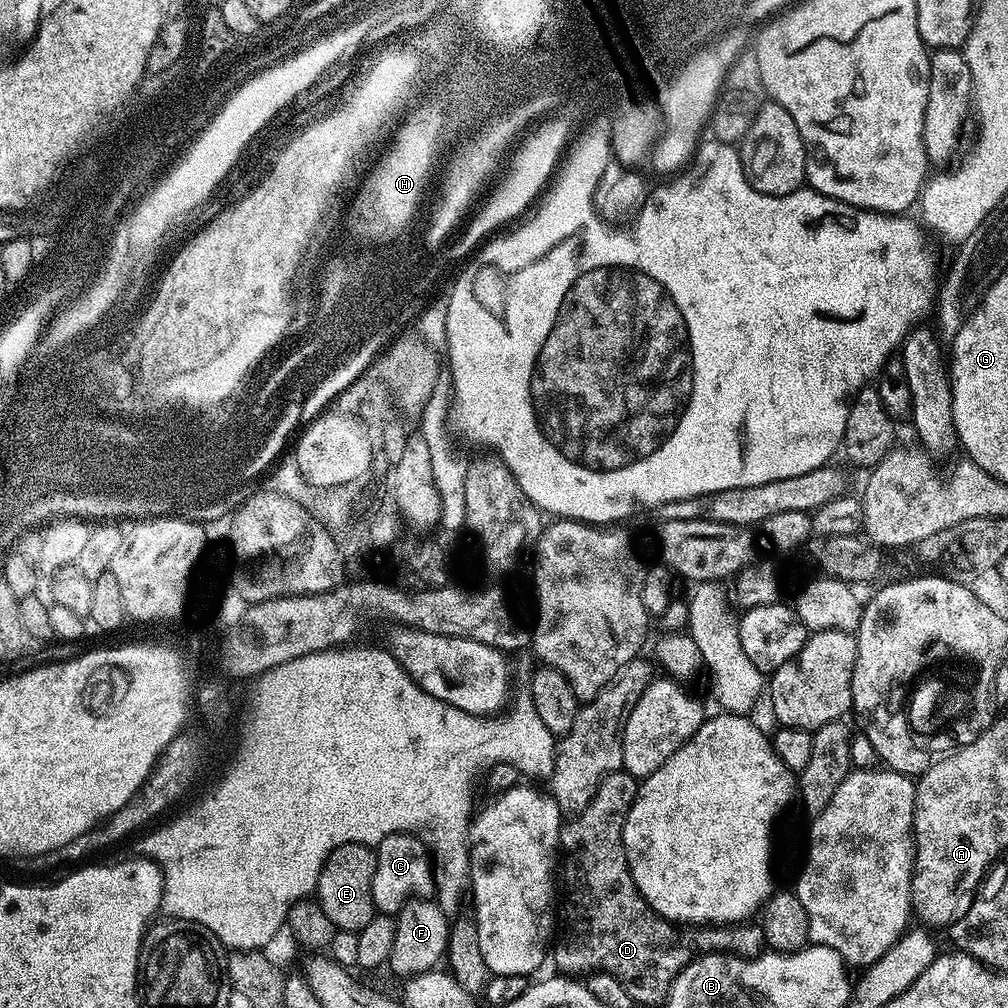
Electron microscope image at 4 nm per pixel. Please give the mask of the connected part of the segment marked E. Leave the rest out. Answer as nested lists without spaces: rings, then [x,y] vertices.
[[[343,844],[326,858],[318,874],[314,896],[322,910],[326,910],[326,918],[330,918],[339,931],[360,932],[377,914],[376,903],[372,900],[375,869],[376,853],[367,844]]]

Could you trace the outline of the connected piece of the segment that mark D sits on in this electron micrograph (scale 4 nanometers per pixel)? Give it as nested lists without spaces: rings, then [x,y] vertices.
[[[623,770],[619,772],[611,772],[606,778],[602,778],[602,782],[598,786],[598,790],[594,794],[594,798],[590,798],[590,802],[581,810],[571,817],[572,820],[563,825],[560,830],[560,848],[562,852],[562,872],[564,868],[564,888],[562,884],[562,892],[564,896],[564,933],[559,936],[554,944],[554,956],[556,952],[556,964],[561,973],[564,974],[580,974],[576,972],[584,972],[583,974],[591,974],[595,971],[605,972],[614,978],[618,978],[618,982],[622,982],[622,986],[626,990],[626,994],[630,994],[630,998],[637,1005],[640,1004],[656,1004],[663,1005],[664,999],[668,996],[668,991],[672,985],[672,979],[689,964],[690,961],[698,956],[703,956],[706,952],[727,952],[729,956],[759,956],[765,951],[764,931],[760,929],[759,923],[741,922],[738,924],[713,924],[711,926],[693,926],[691,924],[678,924],[667,920],[665,916],[659,916],[656,911],[649,906],[646,898],[642,898],[642,894],[638,890],[638,886],[634,882],[634,878],[630,874],[630,866],[626,858],[626,850],[624,849],[624,819],[630,810],[630,806],[636,797],[636,789],[638,787],[637,777],[631,776]]]

